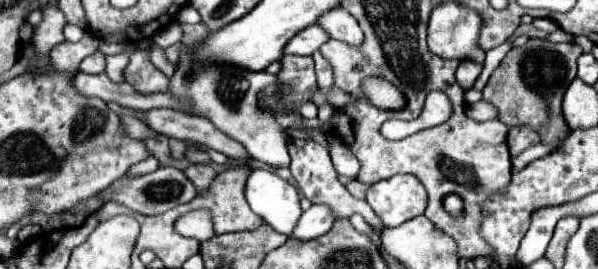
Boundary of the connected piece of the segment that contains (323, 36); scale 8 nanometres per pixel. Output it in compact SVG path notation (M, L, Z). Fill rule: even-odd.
M318 24L308 26L306 30L298 32L286 46L284 54L300 54L300 56L312 56L324 42L328 42L330 36L324 28L320 28Z

